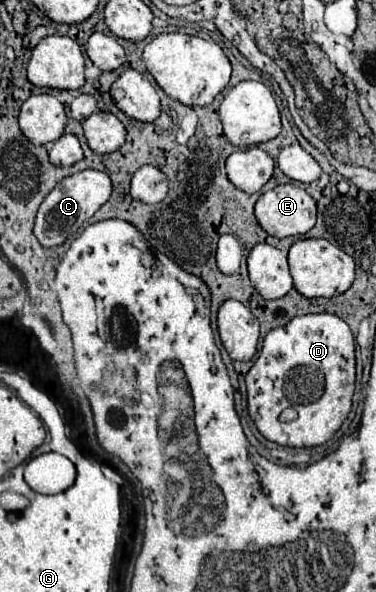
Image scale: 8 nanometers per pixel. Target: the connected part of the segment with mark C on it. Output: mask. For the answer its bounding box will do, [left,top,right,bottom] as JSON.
[35,169,111,249]

